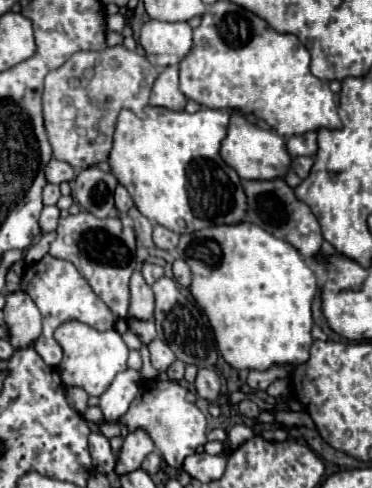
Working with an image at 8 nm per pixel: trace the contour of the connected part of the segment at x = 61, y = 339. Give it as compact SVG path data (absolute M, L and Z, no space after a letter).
M67 320L55 330L55 340L63 348L63 360L57 366L65 386L81 386L89 396L101 396L115 374L127 368L127 346L115 330L97 332L79 320Z

